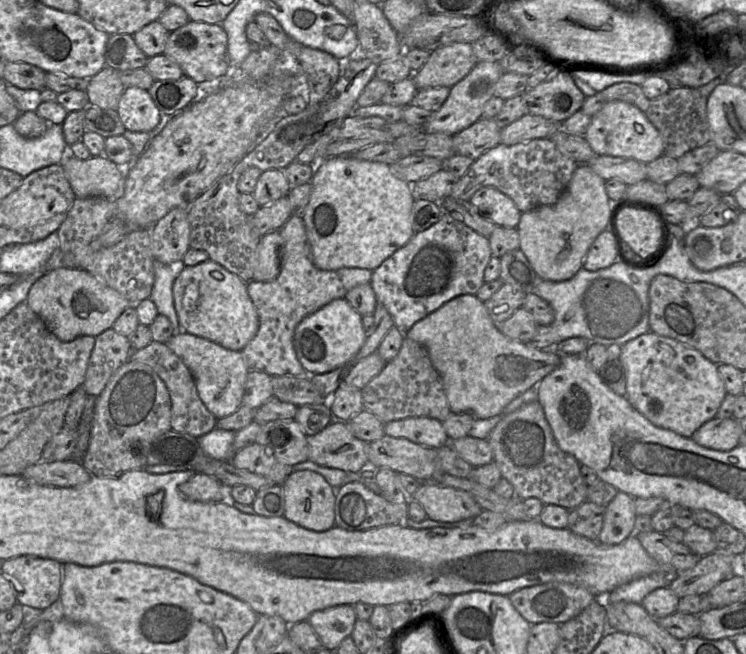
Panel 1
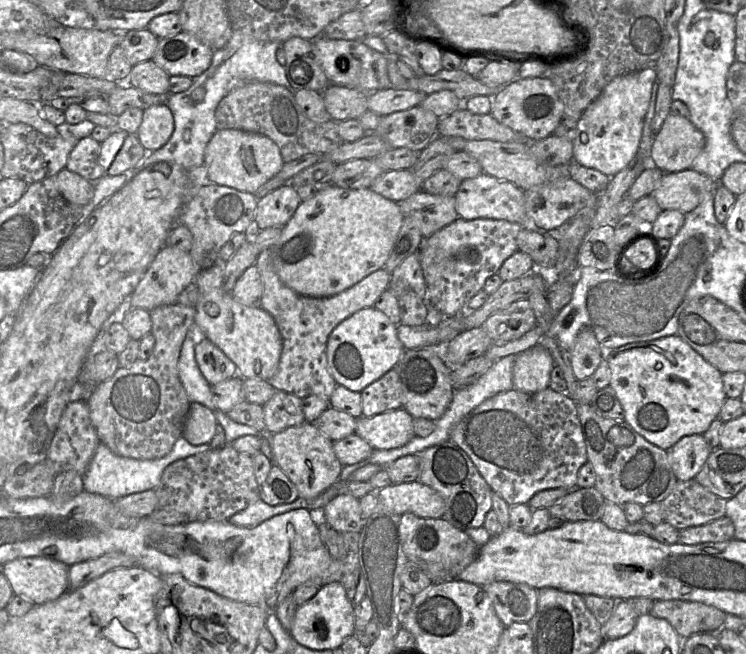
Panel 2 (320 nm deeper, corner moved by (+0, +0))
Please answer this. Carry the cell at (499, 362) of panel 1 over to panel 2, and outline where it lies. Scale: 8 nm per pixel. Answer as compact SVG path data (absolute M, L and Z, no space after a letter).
M676 334L606 350L605 359L611 374L610 386L623 407L624 420L664 450L684 436L703 435L719 417L727 398L722 373Z

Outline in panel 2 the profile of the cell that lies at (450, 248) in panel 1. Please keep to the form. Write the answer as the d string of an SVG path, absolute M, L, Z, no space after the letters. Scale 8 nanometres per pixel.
M459 217L450 225L425 238L424 246L434 248L436 269L439 269L445 280L444 291L437 304L434 305L435 309L445 317L455 316L464 311L468 301L479 291L484 290L486 280L498 273L503 262L518 250L517 235L522 228L521 224L507 220L485 218L466 220Z

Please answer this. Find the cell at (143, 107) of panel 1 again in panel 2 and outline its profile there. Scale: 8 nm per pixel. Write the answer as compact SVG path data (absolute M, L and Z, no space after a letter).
M166 103L143 110L141 125L136 133L144 149L155 151L164 146L175 127L174 116Z

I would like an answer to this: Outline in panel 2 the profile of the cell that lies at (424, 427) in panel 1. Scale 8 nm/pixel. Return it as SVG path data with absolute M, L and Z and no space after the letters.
M404 408L389 410L372 417L357 418L355 434L366 440L374 450L395 449L407 444L416 434L414 417Z

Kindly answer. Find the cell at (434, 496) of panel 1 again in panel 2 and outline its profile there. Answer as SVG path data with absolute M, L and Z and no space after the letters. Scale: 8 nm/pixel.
M420 481L391 484L377 491L379 503L402 515L413 513L422 518L442 518L446 503L433 488Z

